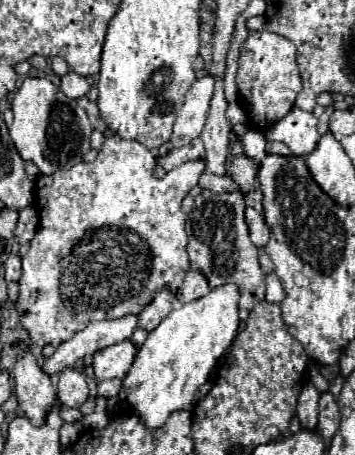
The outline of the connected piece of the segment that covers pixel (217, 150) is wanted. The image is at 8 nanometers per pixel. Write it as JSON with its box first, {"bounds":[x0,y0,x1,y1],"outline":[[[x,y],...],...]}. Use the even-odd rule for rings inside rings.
{"bounds":[200,79,232,177],"outline":[[[220,79],[214,85],[214,97],[211,99],[208,121],[200,135],[200,139],[204,141],[204,147],[206,147],[206,171],[220,175],[220,177],[226,175],[226,157],[228,157],[228,149],[230,149],[228,135],[232,131],[232,125],[224,115],[226,107],[228,107],[228,103],[224,99],[224,85]]]}

